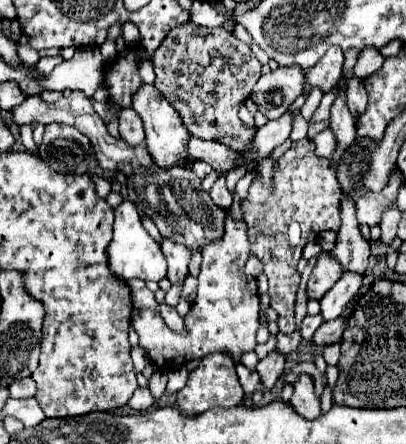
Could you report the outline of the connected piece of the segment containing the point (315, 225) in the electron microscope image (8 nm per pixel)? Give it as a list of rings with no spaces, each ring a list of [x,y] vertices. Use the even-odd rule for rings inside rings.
[[[310,139],[294,141],[290,151],[286,151],[278,163],[270,157],[258,161],[258,171],[262,181],[250,185],[250,195],[242,201],[242,211],[248,225],[250,249],[264,265],[264,273],[270,283],[270,307],[280,315],[280,331],[292,333],[294,323],[294,303],[300,285],[300,275],[296,265],[302,257],[302,249],[308,241],[314,241],[322,231],[340,229],[340,185],[330,167],[328,159],[320,159],[314,151]]]

